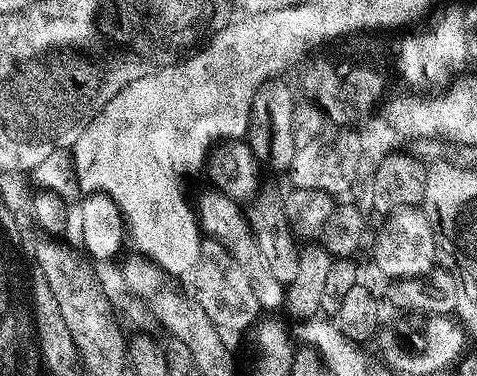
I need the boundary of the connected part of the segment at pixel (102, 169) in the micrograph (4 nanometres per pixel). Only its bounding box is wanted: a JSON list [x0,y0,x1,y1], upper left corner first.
[72,31,271,276]

